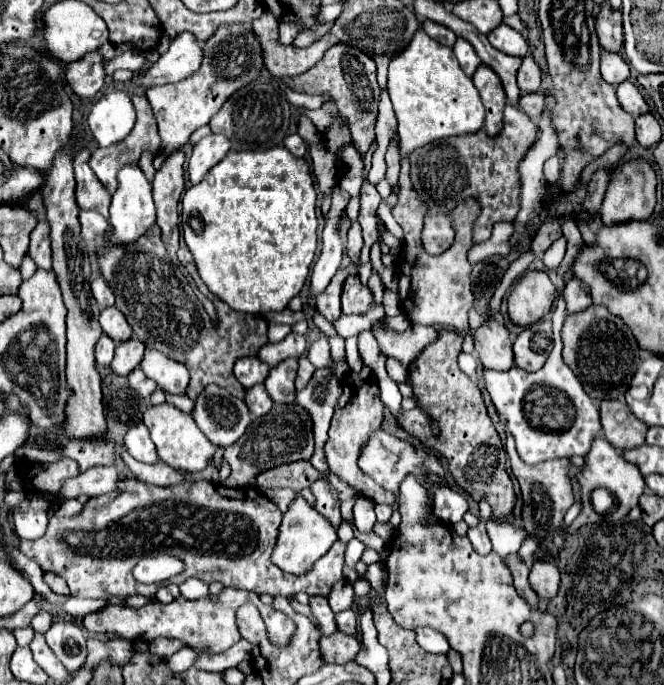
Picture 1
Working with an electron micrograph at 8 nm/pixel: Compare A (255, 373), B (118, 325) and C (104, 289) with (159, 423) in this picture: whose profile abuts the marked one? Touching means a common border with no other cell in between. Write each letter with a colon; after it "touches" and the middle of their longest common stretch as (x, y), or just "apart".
A: apart
B: apart
C: apart

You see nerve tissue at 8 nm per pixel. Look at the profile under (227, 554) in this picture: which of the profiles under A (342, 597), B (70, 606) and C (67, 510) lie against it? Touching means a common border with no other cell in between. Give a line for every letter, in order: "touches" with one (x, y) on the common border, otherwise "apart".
A: touches (332, 586)
B: touches (90, 598)
C: touches (69, 516)

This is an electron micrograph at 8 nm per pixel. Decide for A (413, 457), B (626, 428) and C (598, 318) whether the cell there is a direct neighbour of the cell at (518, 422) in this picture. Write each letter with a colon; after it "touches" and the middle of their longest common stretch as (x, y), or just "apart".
A: apart
B: touches (600, 421)
C: touches (579, 380)

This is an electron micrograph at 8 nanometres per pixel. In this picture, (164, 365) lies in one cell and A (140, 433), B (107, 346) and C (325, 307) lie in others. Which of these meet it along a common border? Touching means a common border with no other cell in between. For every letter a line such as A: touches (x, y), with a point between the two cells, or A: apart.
A: apart
B: apart
C: apart

